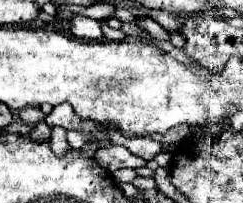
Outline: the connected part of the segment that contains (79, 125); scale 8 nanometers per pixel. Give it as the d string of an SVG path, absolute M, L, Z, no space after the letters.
M61 103L61 105L55 105L53 111L45 117L45 123L49 127L63 127L63 129L73 129L73 131L81 131L85 127L85 121L83 119L77 119L77 115L73 115L71 107L67 103Z

